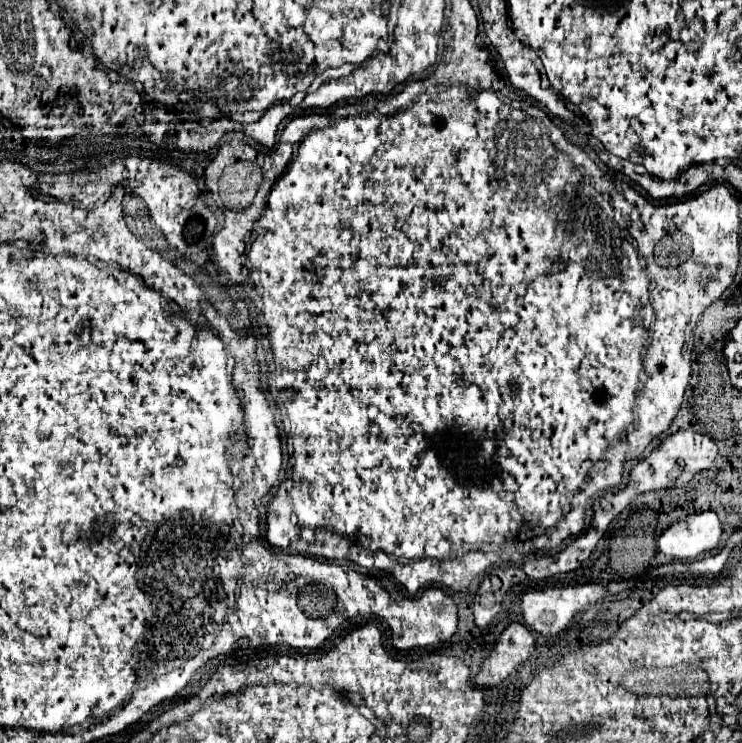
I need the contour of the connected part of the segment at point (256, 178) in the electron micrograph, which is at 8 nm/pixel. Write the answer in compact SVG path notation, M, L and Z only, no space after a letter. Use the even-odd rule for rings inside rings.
M234 161L220 177L220 199L226 209L244 209L256 197L262 169L254 161Z

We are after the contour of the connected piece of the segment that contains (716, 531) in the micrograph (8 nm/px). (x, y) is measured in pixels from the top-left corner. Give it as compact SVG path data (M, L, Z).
M704 511L672 523L658 539L658 549L672 559L694 561L702 553L718 549L722 535L720 517L714 511Z

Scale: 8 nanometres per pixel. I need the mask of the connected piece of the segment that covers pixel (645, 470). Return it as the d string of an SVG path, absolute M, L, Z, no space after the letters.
M694 431L672 433L662 441L660 449L652 451L644 461L640 461L632 469L632 473L638 473L638 495L666 487L684 487L698 471L714 467L716 457L718 457L718 447L710 437Z

